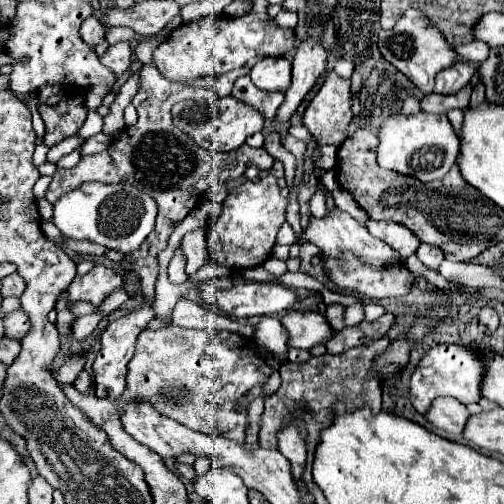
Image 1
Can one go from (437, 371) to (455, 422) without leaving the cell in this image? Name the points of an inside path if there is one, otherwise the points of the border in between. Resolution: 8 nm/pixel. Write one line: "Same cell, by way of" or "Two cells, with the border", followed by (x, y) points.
Two cells, with the border (425, 415), (431, 409), (432, 403), (437, 398), (440, 397), (453, 397), (459, 400), (459, 402), (462, 402), (466, 405)

